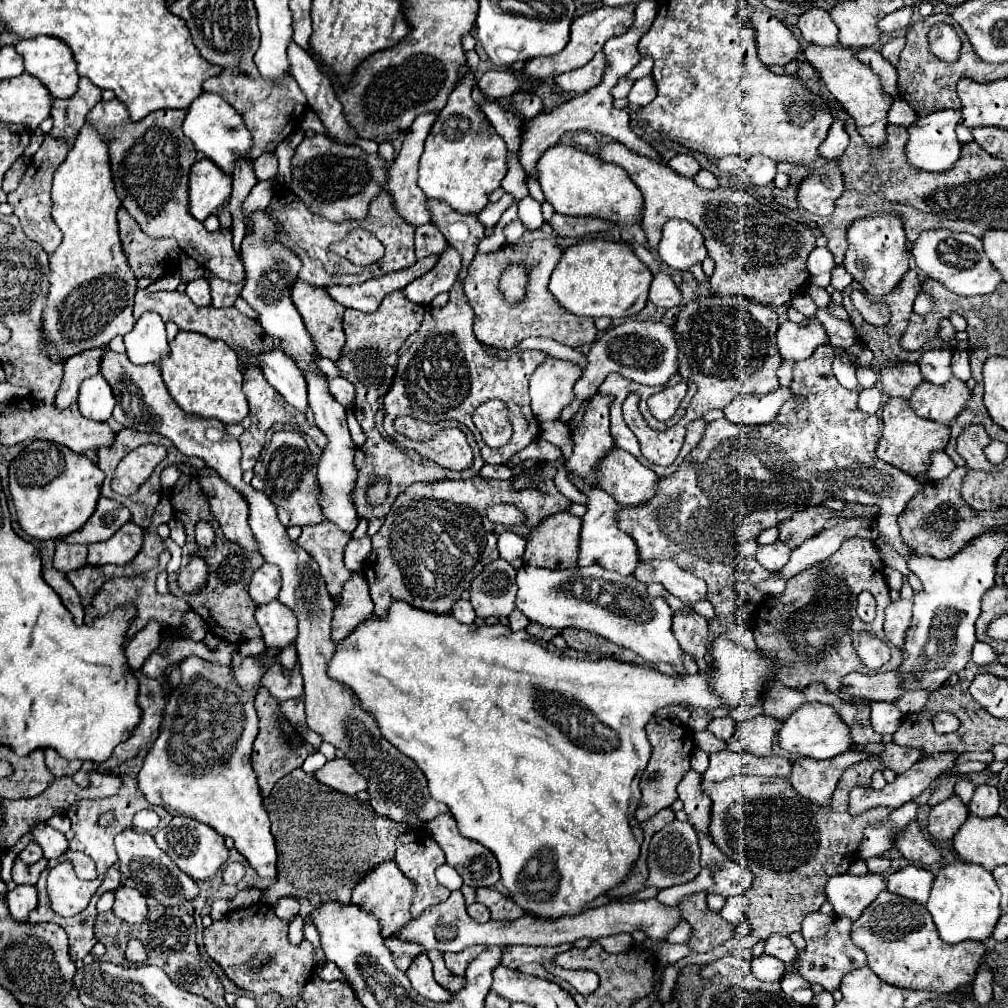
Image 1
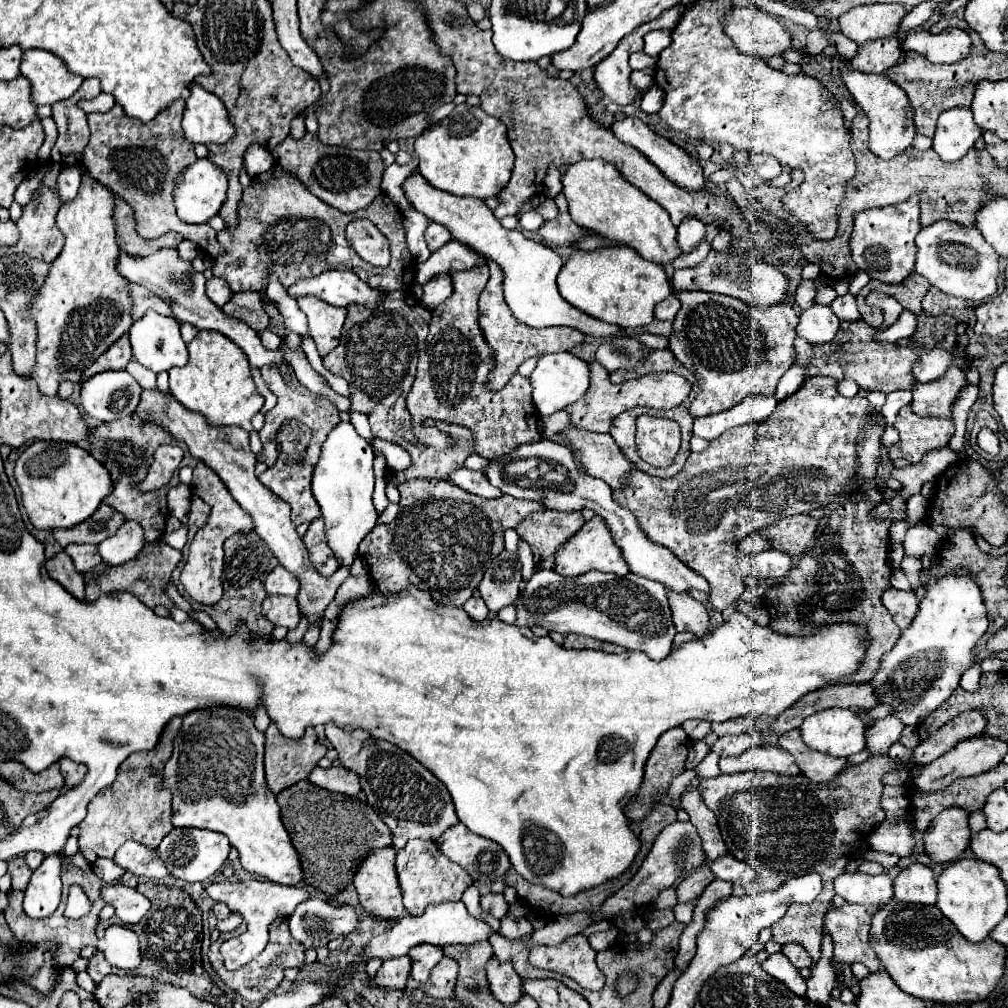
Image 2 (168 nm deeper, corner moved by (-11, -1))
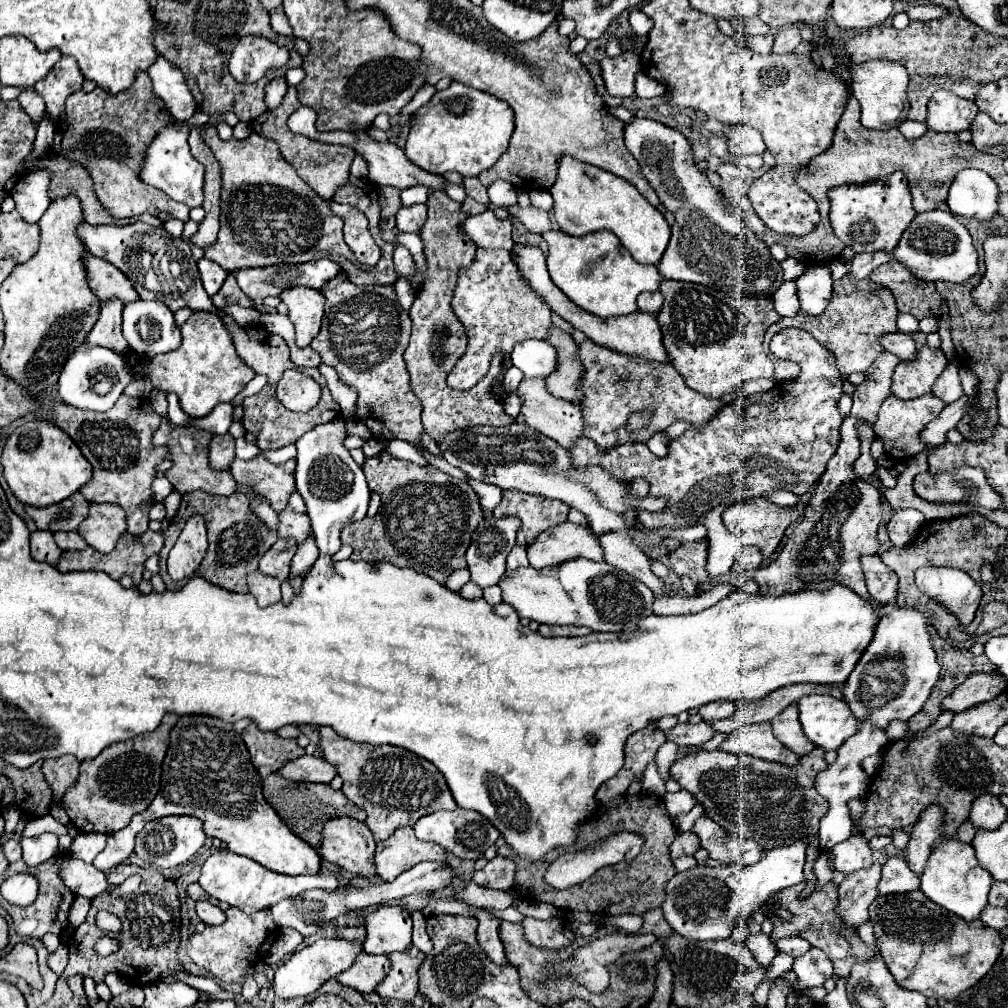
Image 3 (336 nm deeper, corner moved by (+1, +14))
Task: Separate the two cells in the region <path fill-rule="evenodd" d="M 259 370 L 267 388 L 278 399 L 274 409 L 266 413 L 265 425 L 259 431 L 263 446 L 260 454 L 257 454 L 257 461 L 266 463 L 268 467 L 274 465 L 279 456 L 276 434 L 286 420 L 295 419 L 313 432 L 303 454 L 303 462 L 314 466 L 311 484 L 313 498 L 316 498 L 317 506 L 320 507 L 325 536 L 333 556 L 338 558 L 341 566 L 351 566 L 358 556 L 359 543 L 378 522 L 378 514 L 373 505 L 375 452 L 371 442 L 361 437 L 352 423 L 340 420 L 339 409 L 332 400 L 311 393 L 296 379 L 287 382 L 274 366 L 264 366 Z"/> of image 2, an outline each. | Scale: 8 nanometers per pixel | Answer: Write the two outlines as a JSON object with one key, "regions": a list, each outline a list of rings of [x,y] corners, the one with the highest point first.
{"regions":[[[[264,366],[259,370],[267,388],[272,391],[278,399],[274,409],[266,413],[265,425],[263,425],[259,431],[259,436],[263,446],[262,450],[260,450],[260,454],[257,454],[257,461],[266,463],[268,467],[274,465],[277,457],[279,456],[276,434],[286,420],[295,419],[301,425],[303,424],[304,426],[307,426],[307,428],[313,432],[311,441],[307,446],[307,449],[304,451],[303,462],[305,464],[315,466],[319,461],[321,447],[324,445],[329,431],[332,431],[332,428],[335,427],[340,420],[340,417],[338,416],[339,409],[337,409],[336,405],[332,403],[332,400],[323,398],[321,395],[311,393],[306,389],[306,387],[303,387],[300,382],[297,382],[296,379],[291,382],[287,382],[283,379],[283,375],[281,375],[279,369],[274,366]]],[[[339,420],[332,431],[329,431],[328,437],[321,447],[319,461],[314,466],[311,484],[313,498],[316,498],[317,506],[321,510],[328,546],[332,548],[333,556],[338,558],[341,566],[351,566],[354,563],[358,556],[359,543],[374,529],[378,522],[378,514],[373,505],[375,491],[374,457],[375,452],[373,452],[371,442],[366,441],[364,437],[358,434],[352,423]]]]}

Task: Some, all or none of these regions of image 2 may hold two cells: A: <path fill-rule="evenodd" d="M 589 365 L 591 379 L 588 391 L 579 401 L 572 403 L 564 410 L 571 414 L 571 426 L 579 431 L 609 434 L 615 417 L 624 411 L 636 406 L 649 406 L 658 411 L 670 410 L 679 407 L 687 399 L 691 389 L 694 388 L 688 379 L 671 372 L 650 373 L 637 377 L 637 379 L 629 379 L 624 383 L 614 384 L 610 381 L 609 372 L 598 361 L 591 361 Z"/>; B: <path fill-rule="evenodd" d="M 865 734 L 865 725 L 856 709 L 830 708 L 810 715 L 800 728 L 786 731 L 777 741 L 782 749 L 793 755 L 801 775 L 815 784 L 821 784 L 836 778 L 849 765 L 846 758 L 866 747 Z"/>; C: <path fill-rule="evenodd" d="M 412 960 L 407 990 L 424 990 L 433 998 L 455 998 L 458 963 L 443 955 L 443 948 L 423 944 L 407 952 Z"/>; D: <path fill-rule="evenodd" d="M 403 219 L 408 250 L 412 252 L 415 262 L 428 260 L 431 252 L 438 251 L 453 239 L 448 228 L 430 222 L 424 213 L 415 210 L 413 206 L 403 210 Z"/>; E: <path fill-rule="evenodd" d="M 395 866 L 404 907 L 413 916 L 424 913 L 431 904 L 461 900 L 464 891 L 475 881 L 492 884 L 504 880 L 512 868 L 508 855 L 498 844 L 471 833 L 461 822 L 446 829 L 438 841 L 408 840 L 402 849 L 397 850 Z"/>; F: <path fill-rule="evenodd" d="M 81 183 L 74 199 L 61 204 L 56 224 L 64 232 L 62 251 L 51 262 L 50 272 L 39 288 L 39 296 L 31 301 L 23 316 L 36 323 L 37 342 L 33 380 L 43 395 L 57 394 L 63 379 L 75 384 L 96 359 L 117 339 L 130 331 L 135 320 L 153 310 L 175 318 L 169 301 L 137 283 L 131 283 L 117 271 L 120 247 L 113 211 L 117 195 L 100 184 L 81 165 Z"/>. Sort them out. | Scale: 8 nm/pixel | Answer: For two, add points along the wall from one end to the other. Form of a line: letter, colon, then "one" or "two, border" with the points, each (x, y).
A: one
B: two, border (799, 728), (799, 737), (810, 748), (832, 756), (845, 758)
C: two, border (445, 956), (433, 967), (426, 982), (419, 983), (410, 978)
D: two, border (430, 222), (423, 232), (424, 242), (430, 252)
E: two, border (438, 841), (439, 848), (451, 860), (463, 868), (473, 881)
F: two, border (129, 282), (128, 294), (132, 300), (131, 315), (135, 319)

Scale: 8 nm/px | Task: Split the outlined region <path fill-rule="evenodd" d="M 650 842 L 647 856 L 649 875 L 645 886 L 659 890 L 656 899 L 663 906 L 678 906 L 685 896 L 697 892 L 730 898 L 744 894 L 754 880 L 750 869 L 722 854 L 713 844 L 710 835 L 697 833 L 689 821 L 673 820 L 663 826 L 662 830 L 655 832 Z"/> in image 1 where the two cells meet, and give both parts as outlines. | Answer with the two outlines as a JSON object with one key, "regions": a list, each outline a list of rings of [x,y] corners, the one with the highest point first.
{"regions":[[[[675,819],[667,826],[663,826],[659,832],[655,832],[650,842],[649,855],[647,856],[649,875],[645,880],[646,888],[663,890],[693,881],[693,878],[699,875],[701,870],[700,846],[698,833],[693,828],[692,823]]],[[[698,833],[698,844],[700,846],[701,866],[699,875],[693,878],[693,881],[659,890],[656,899],[663,906],[678,906],[681,899],[685,898],[685,896],[697,892],[704,892],[706,895],[720,894],[720,896],[724,896],[726,899],[734,895],[744,894],[745,890],[751,886],[754,877],[750,869],[722,854],[721,850],[718,850],[717,846],[713,844],[712,838],[708,833]]]]}

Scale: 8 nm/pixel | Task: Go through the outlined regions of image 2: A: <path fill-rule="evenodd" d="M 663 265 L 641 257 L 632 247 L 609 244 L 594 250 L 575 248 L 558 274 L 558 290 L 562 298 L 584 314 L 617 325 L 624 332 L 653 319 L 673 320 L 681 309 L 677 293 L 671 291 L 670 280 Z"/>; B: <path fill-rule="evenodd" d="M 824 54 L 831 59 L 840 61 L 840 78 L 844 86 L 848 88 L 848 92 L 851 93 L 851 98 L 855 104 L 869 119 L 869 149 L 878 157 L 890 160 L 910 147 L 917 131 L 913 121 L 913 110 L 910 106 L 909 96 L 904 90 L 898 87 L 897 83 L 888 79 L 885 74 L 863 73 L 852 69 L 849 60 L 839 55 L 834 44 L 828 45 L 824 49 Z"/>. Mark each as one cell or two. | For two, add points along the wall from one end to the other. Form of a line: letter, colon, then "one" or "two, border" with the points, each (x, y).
A: two, border (671, 291), (666, 298), (663, 298), (654, 307), (653, 315), (655, 317)
B: one

